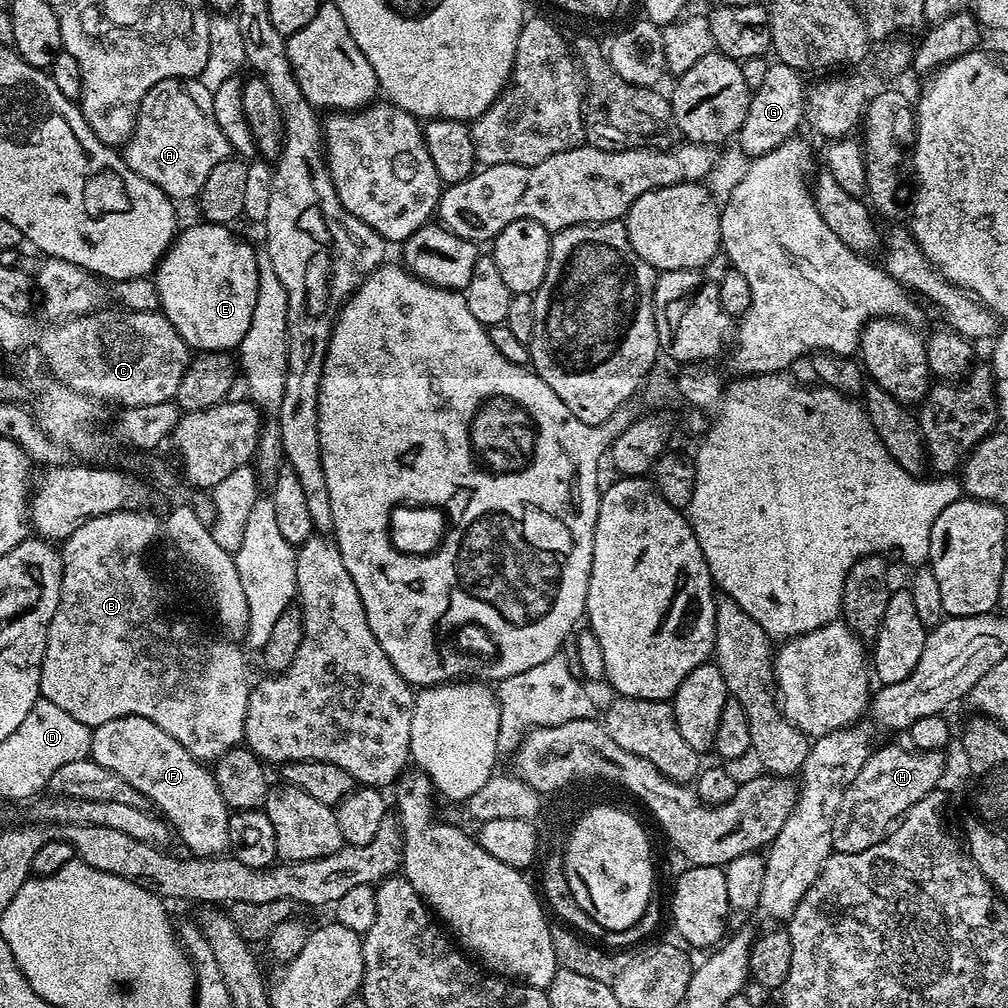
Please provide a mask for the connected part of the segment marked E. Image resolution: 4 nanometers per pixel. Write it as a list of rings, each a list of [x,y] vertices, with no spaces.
[[[199,222],[200,224],[192,224],[188,229],[181,231],[173,240],[172,244],[164,253],[160,263],[156,266],[154,273],[154,283],[158,290],[158,298],[160,299],[159,311],[164,313],[170,323],[174,326],[174,330],[178,330],[178,334],[188,343],[189,349],[198,349],[201,353],[223,352],[231,353],[233,350],[239,349],[242,338],[246,338],[246,330],[250,330],[250,318],[254,318],[254,301],[258,298],[258,262],[256,261],[257,249],[251,248],[244,240],[239,240],[232,233],[231,227],[223,224],[210,224],[207,222]]]

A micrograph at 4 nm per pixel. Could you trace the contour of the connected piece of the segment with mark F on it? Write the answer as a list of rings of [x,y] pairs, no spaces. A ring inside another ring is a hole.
[[[114,718],[92,729],[90,756],[141,791],[166,816],[176,808],[176,800],[198,798],[202,790],[216,788],[215,775],[209,769],[207,772],[201,761],[195,760],[162,726],[150,722],[150,718]]]

